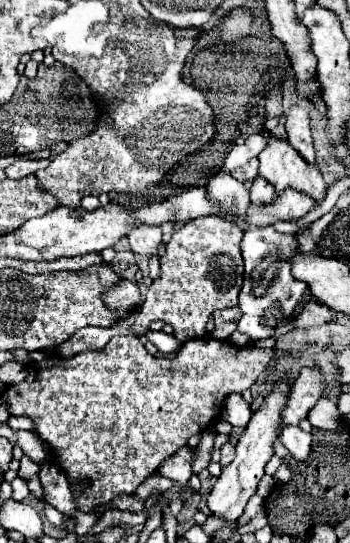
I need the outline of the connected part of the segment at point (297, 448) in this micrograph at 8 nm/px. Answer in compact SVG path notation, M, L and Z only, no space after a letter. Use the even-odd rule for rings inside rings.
M286 425L280 433L280 441L284 443L284 447L296 457L296 459L304 459L310 453L310 443L312 437L310 433L302 431L298 425Z

